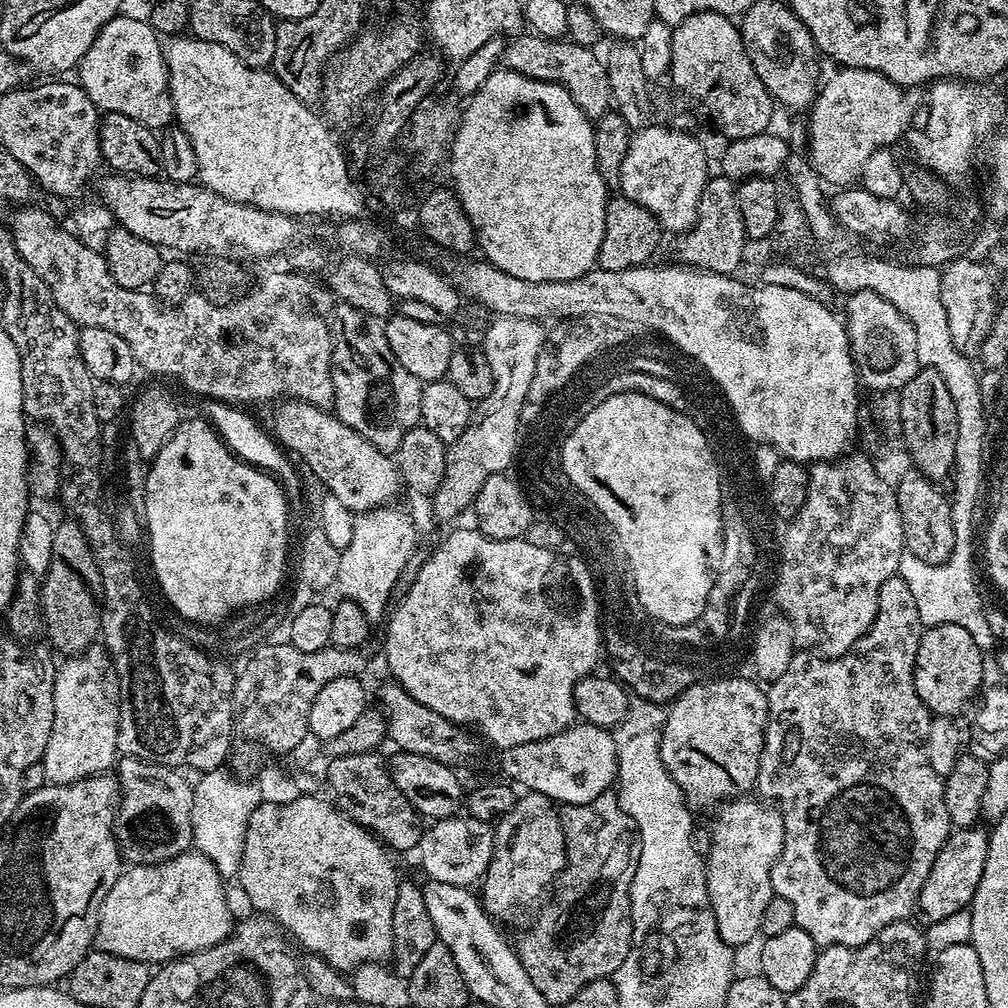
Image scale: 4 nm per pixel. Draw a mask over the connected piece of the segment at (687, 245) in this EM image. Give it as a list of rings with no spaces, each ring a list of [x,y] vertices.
[[[723,174],[709,175],[702,190],[701,202],[697,208],[697,220],[691,229],[677,235],[676,256],[679,263],[690,268],[701,268],[707,272],[717,272],[723,276],[739,273],[744,260],[744,222],[742,210],[738,208],[736,184]]]

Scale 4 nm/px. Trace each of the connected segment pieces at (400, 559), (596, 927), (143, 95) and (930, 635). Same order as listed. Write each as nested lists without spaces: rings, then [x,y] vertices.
[[[396,507],[371,508],[369,512],[359,513],[354,522],[350,546],[341,551],[338,562],[335,587],[340,588],[339,595],[345,600],[358,602],[358,606],[362,606],[362,614],[366,614],[370,622],[385,619],[390,608],[388,599],[392,591],[398,588],[400,575],[413,559],[412,551],[416,548],[416,528],[411,518]]]
[[[605,794],[585,805],[567,805],[561,807],[559,813],[564,831],[566,863],[554,888],[556,897],[539,909],[540,917],[536,921],[533,919],[523,929],[525,932],[521,934],[520,941],[514,944],[515,952],[534,982],[535,989],[552,1006],[563,1006],[570,1002],[570,998],[574,998],[574,994],[578,994],[578,990],[590,982],[615,977],[618,966],[626,962],[626,954],[630,954],[632,945],[630,886],[634,882],[634,870],[640,857],[636,825],[626,810],[622,810],[615,795]]]
[[[121,14],[115,16],[102,30],[98,30],[98,38],[86,50],[78,65],[78,83],[86,90],[90,102],[99,108],[101,113],[113,112],[126,114],[126,118],[134,118],[134,122],[142,122],[142,126],[153,130],[163,130],[173,123],[172,95],[168,89],[168,67],[164,61],[164,44],[161,37],[153,30],[147,19]]]
[[[939,624],[925,628],[918,642],[918,654],[914,662],[914,690],[928,707],[929,713],[955,717],[956,712],[964,707],[967,709],[973,703],[985,683],[984,656],[974,638],[970,638],[962,626]]]

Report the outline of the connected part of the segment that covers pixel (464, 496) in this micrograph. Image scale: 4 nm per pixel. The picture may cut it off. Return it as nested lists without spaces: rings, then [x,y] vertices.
[[[496,316],[493,321],[484,332],[482,351],[486,362],[490,362],[490,370],[494,374],[494,386],[490,394],[486,394],[486,398],[475,405],[462,438],[447,445],[446,470],[442,474],[442,482],[438,490],[430,497],[432,512],[440,520],[452,520],[455,516],[462,515],[467,508],[469,511],[475,505],[478,490],[482,490],[482,482],[486,482],[486,478],[494,474],[508,472],[511,469],[512,459],[516,456],[516,443],[520,444],[522,440],[519,415],[522,414],[524,400],[527,398],[527,391],[530,390],[530,382],[534,379],[535,362],[546,337],[545,325],[539,320],[510,316]]]

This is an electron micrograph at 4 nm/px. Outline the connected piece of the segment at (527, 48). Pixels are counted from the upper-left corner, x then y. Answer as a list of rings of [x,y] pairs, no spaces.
[[[527,34],[528,36],[516,36],[513,35],[511,39],[507,41],[504,45],[504,59],[502,61],[503,67],[510,72],[517,72],[518,74],[522,74],[526,78],[530,78],[531,80],[537,80],[538,82],[550,82],[551,84],[557,84],[558,86],[562,86],[569,94],[570,98],[574,98],[574,102],[578,105],[579,108],[583,110],[588,115],[589,120],[595,122],[599,119],[600,116],[605,115],[610,110],[610,105],[612,104],[612,95],[610,94],[610,82],[606,78],[606,70],[604,69],[604,61],[598,55],[595,56],[595,51],[592,48],[587,48],[586,46],[582,46],[581,44],[576,44],[573,40],[569,40],[567,38],[562,40],[551,40],[550,38],[542,38],[541,36],[535,34]]]

